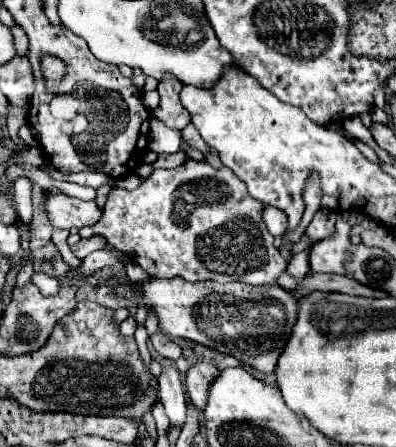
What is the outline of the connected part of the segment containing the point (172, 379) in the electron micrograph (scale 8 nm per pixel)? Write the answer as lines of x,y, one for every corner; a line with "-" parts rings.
169,366
161,372
161,376
159,376
159,396
161,396
165,412
169,416
171,428
181,430
183,422
187,418
187,400
185,400
183,382
181,382
175,366

